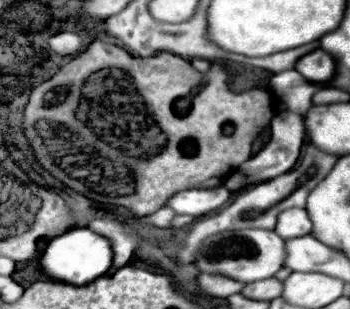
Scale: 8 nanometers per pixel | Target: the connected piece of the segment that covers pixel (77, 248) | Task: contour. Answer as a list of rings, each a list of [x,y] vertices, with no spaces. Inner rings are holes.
[[[71,228],[59,236],[55,236],[47,248],[43,250],[43,256],[39,258],[41,270],[45,276],[55,278],[59,282],[85,286],[93,282],[95,278],[103,276],[111,268],[111,246],[109,240],[87,230],[87,228]]]

